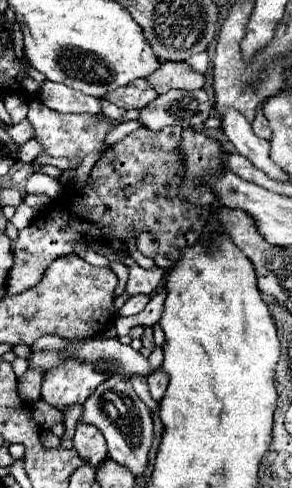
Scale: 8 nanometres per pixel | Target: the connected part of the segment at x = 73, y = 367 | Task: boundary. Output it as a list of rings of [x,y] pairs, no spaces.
[[[66,362],[66,366],[58,366],[54,374],[46,374],[42,400],[58,410],[82,404],[106,378],[106,374],[96,372],[84,362]]]

